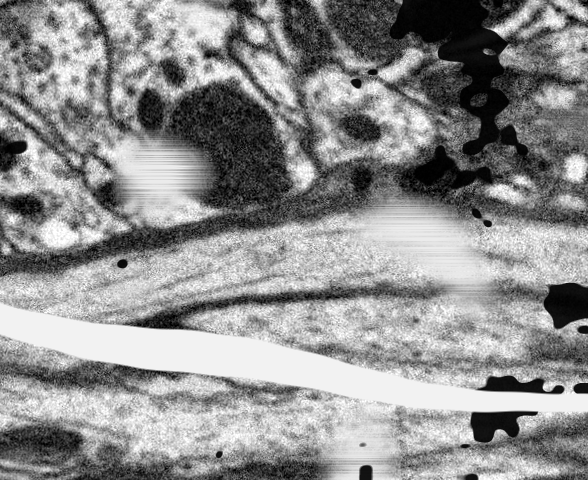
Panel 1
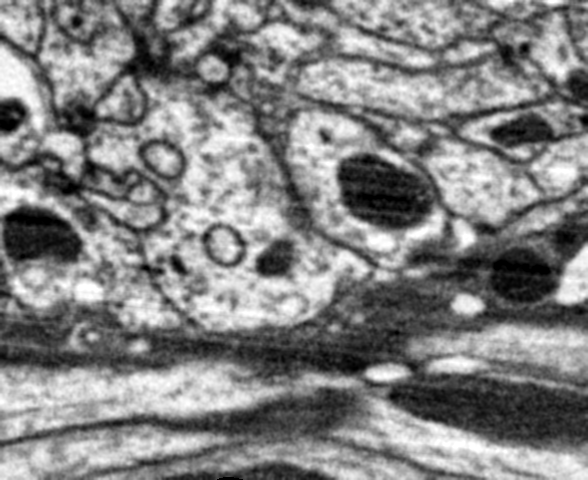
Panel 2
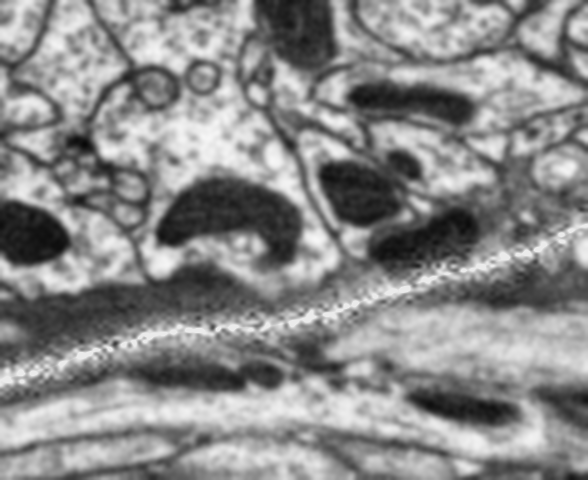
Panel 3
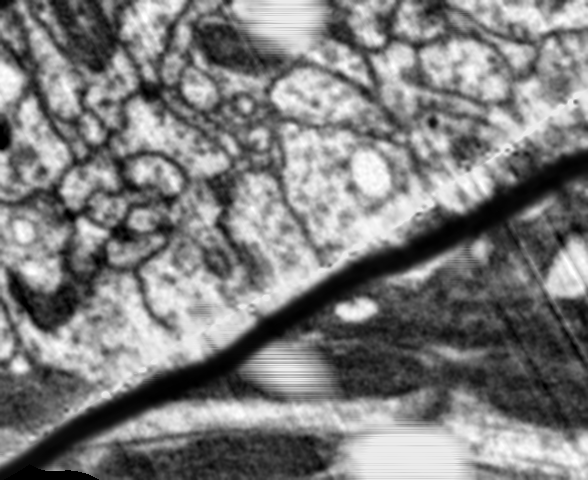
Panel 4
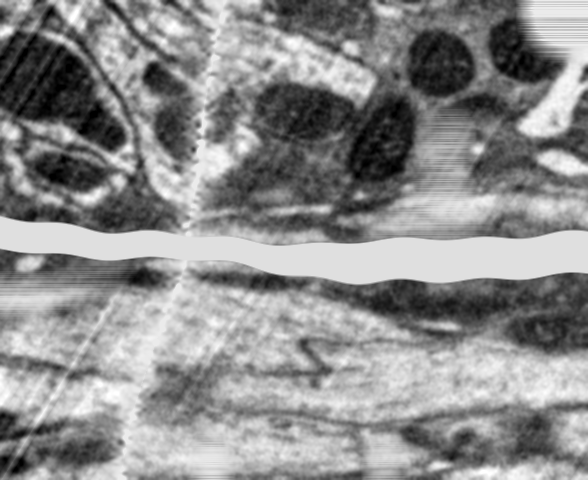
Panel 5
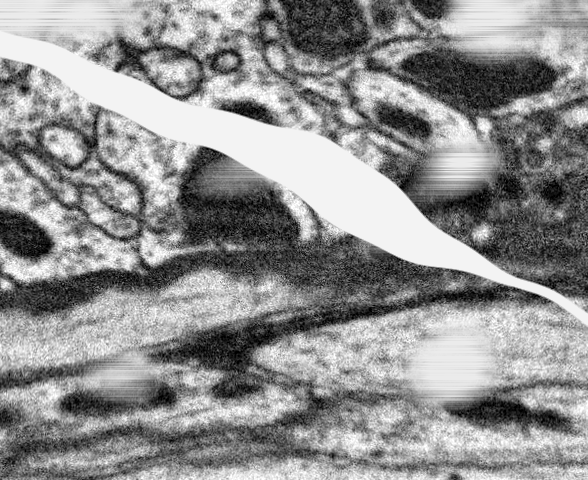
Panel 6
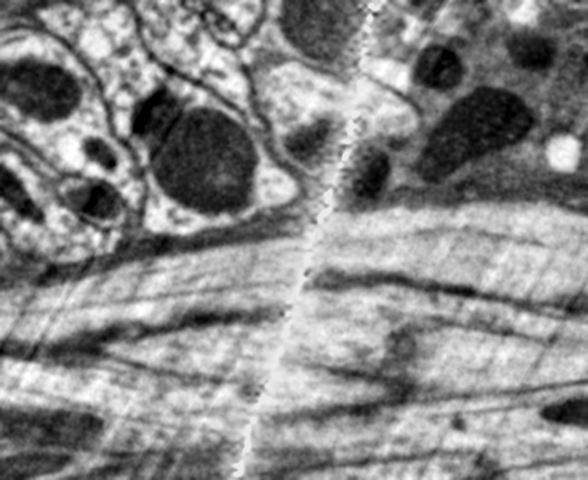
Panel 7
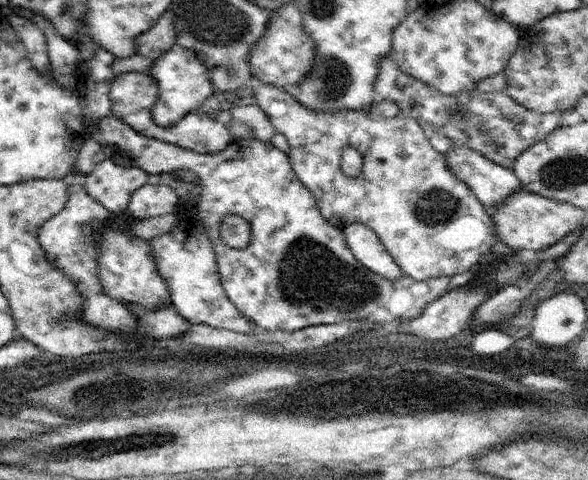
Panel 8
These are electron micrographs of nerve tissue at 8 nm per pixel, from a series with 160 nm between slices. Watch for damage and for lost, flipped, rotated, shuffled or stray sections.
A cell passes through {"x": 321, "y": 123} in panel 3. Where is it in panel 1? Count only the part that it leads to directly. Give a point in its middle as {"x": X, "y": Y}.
{"x": 267, "y": 68}

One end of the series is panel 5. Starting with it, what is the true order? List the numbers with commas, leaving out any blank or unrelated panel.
5, 7, 1, 6, 3, 2, 4, 8

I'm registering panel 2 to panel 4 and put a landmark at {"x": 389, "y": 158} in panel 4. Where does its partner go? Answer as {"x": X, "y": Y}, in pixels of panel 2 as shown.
{"x": 386, "y": 129}

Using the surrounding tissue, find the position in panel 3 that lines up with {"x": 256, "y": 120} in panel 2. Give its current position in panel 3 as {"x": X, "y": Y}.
{"x": 247, "y": 123}

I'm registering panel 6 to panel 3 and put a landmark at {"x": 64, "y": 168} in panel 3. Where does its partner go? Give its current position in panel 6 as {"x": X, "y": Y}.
{"x": 62, "y": 190}

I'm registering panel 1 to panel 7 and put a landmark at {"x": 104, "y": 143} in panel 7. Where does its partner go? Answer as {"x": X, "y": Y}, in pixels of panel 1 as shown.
{"x": 108, "y": 119}

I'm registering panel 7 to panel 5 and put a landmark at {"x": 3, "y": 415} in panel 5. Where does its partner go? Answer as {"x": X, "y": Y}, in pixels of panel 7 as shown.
{"x": 2, "y": 413}

